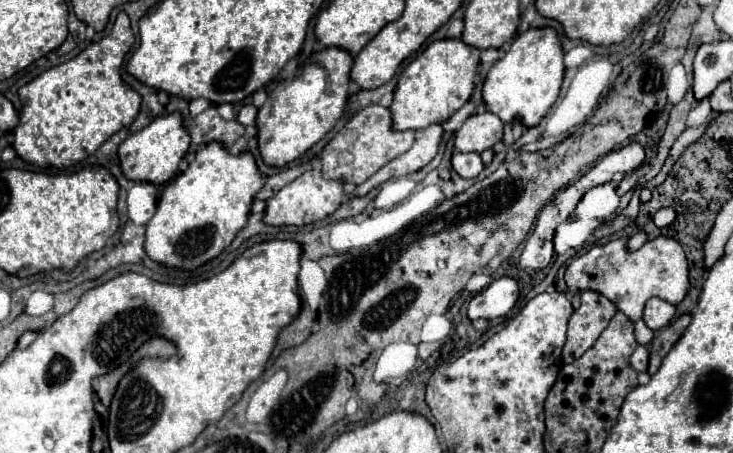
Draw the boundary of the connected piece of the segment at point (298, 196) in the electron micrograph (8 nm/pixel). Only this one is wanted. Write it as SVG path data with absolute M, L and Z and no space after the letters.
M312 168L304 172L300 178L284 186L274 198L266 202L266 212L264 212L264 222L270 226L304 226L312 224L316 220L324 220L344 200L344 184L336 180L324 180L320 174L320 168Z

